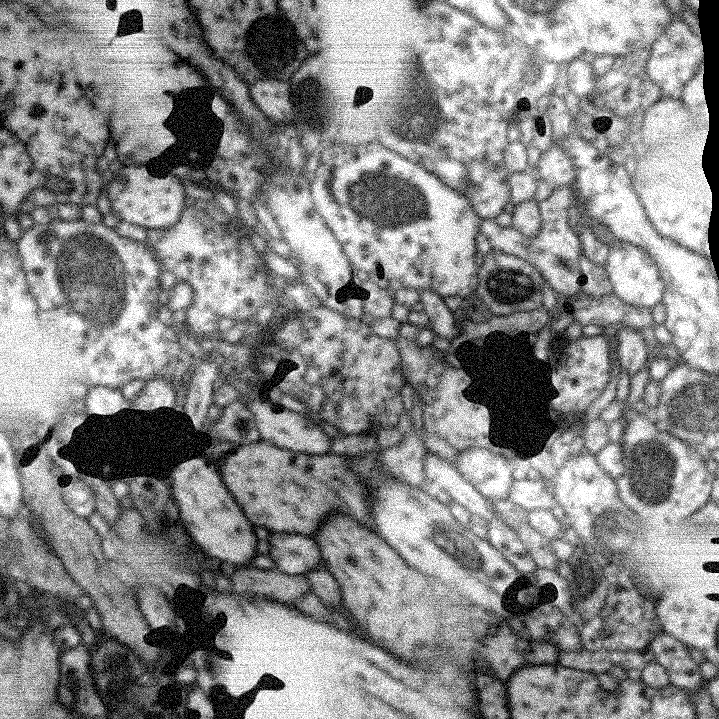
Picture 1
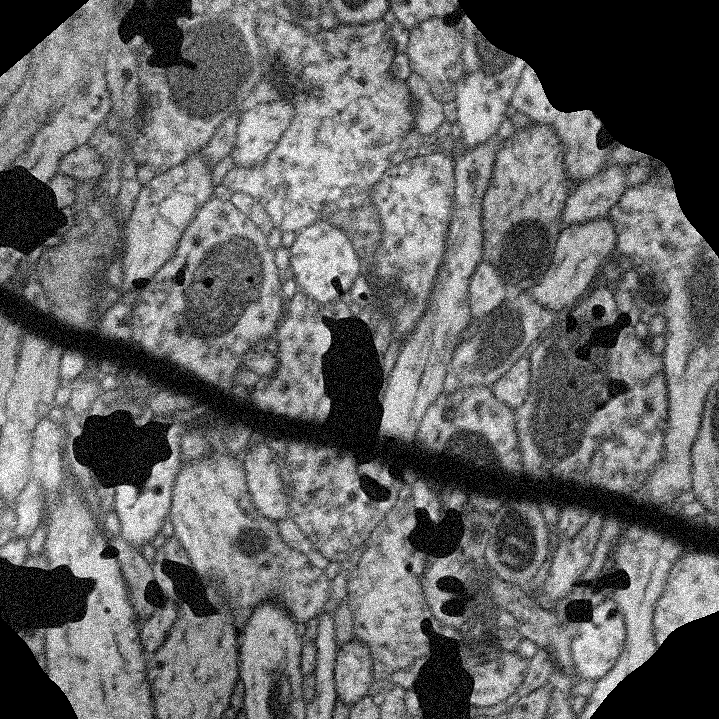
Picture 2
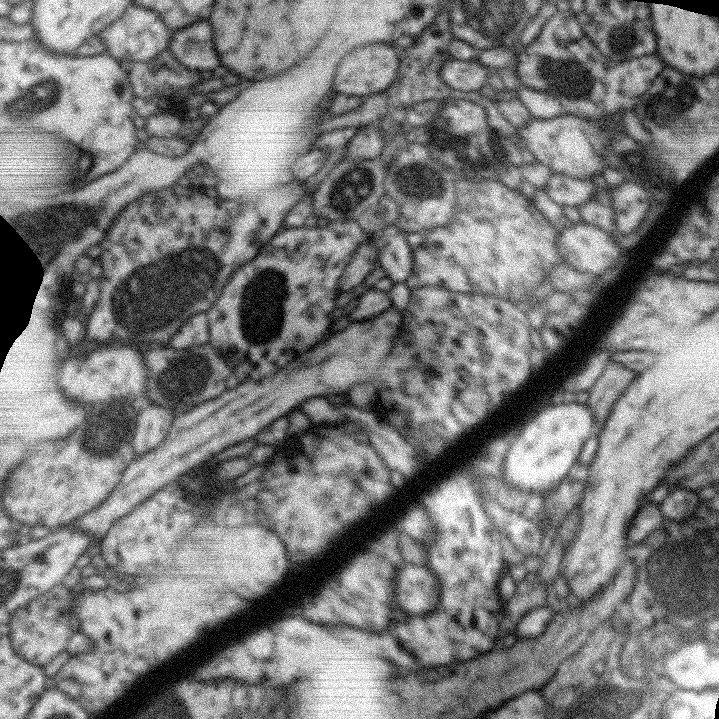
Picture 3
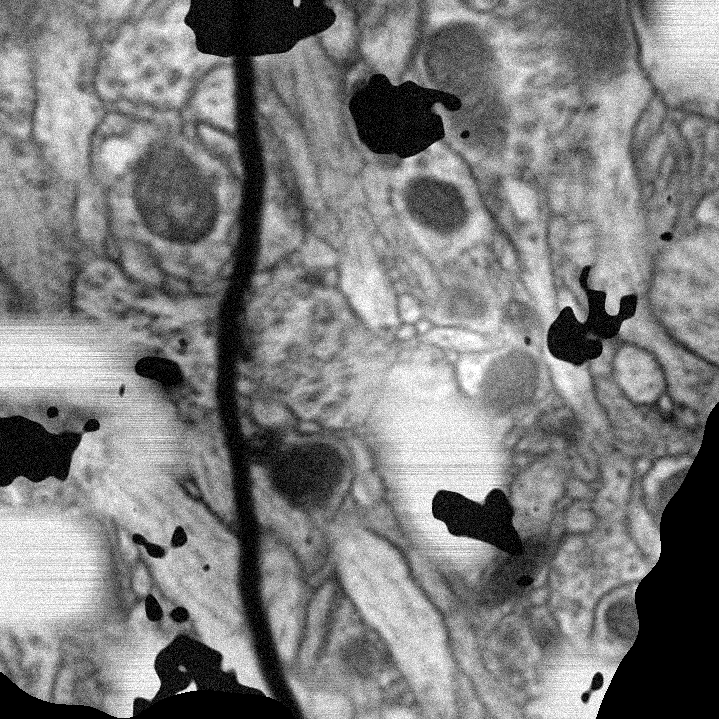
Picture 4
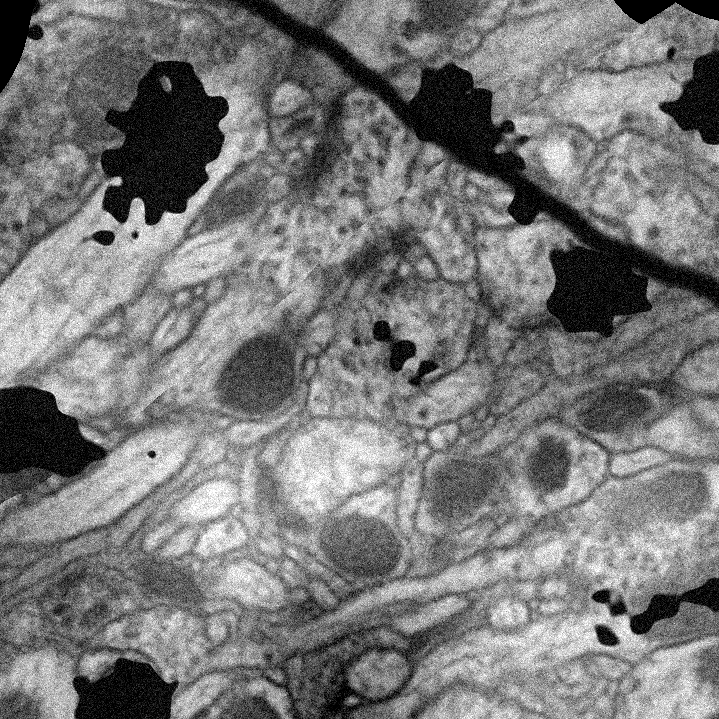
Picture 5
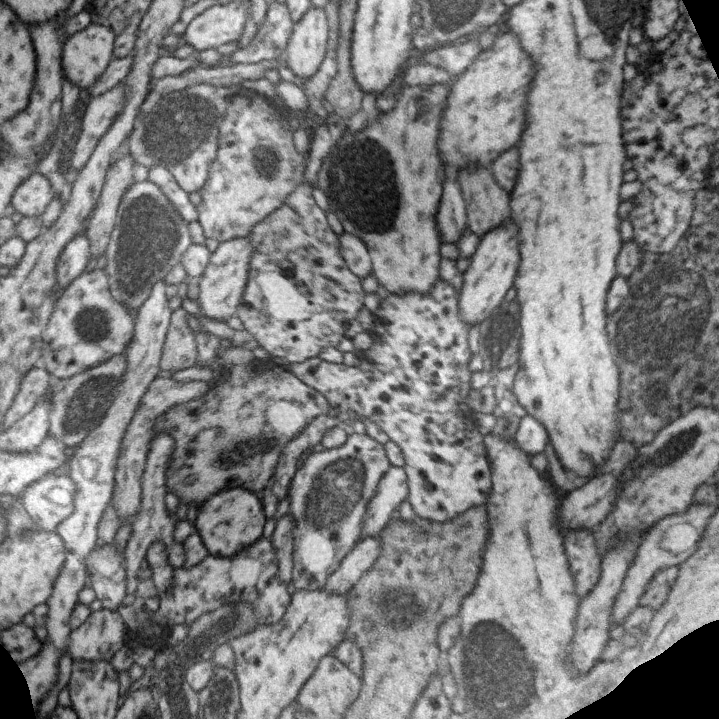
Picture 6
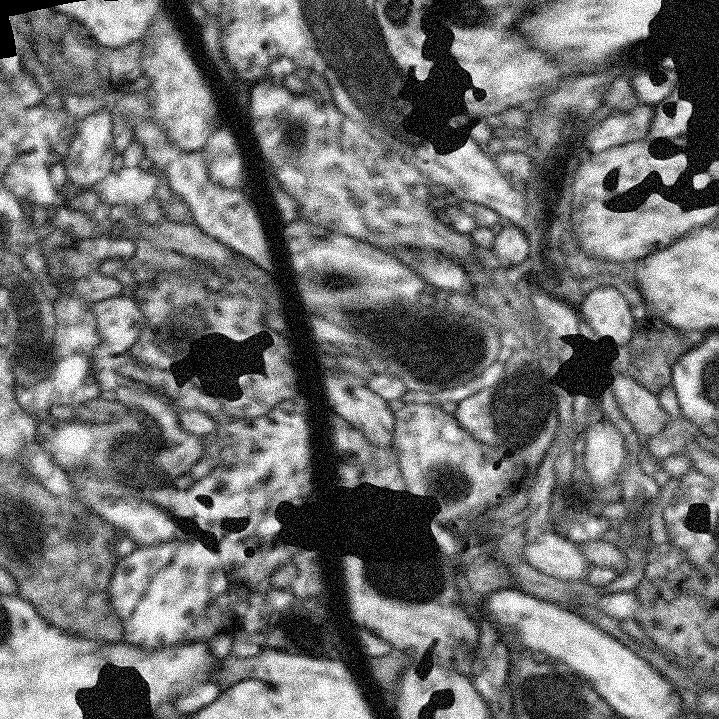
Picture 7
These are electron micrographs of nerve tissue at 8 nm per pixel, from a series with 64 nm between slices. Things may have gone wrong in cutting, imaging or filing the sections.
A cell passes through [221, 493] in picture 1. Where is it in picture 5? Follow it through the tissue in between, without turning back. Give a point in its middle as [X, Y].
[199, 258]

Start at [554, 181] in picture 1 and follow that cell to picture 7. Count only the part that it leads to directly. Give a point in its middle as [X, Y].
[512, 248]

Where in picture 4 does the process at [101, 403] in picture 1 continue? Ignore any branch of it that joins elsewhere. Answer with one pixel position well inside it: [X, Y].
[144, 271]

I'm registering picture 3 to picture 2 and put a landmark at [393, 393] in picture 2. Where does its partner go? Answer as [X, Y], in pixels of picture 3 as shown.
[270, 414]

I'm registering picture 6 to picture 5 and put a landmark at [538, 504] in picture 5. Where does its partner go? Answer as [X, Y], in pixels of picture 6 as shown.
[77, 291]

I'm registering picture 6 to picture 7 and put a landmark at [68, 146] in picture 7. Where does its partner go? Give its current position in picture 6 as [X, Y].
[97, 663]

